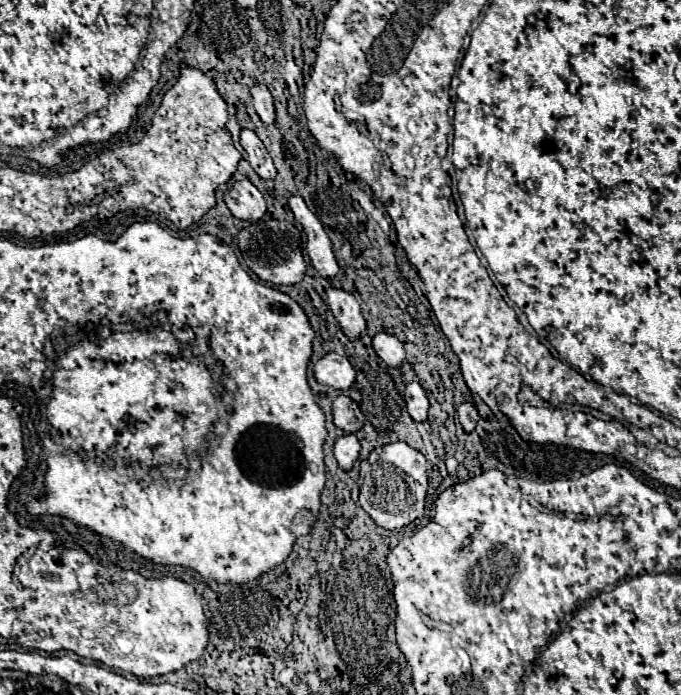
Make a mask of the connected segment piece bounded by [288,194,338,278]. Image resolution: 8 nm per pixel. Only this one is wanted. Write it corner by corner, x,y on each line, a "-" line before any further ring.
290,196
288,204
296,216
296,220
302,224
306,236
308,236
308,256
312,260
312,266
316,268
318,276
322,278
332,278
338,274
338,264
334,258
334,250
332,250
332,242
328,238
328,234
324,232
324,226
320,224
320,220
316,218
316,214
306,206
302,196

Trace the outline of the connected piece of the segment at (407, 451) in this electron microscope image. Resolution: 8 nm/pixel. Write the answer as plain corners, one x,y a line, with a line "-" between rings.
394,442
378,446
366,458
368,470
362,474
360,506
370,514
370,518
388,530
402,528
424,514
424,498
428,490
426,458
406,442

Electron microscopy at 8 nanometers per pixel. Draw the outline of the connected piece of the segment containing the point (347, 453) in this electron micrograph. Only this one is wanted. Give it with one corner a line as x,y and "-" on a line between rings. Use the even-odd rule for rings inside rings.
344,434
334,444
334,456
342,470
350,470
360,454
360,442
356,434

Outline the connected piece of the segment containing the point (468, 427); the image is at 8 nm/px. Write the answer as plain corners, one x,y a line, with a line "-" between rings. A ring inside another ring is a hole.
462,402
462,404
456,408
456,412
458,412
458,418
460,418
462,428
464,428
466,432
472,432
474,426
476,426
476,422
480,420
476,406
470,404
470,402

